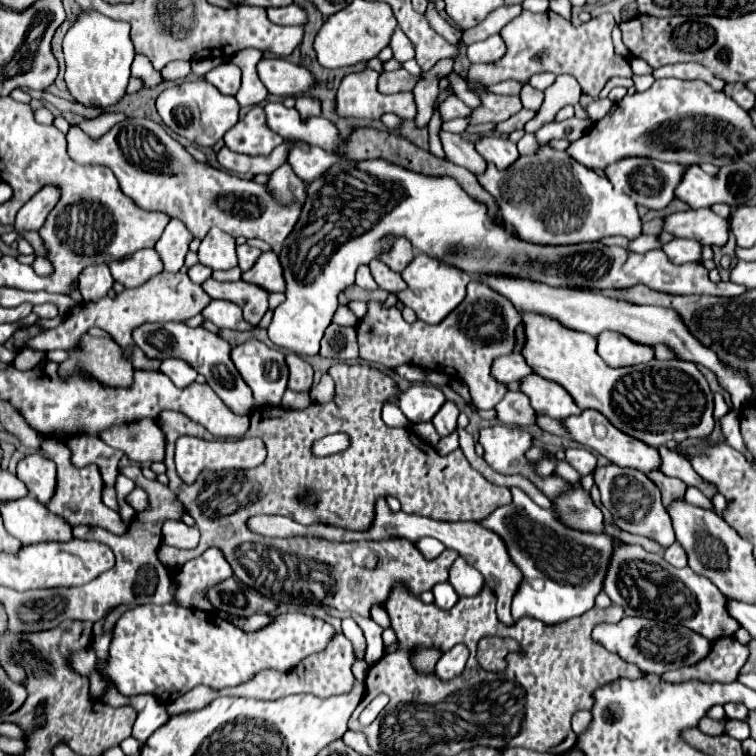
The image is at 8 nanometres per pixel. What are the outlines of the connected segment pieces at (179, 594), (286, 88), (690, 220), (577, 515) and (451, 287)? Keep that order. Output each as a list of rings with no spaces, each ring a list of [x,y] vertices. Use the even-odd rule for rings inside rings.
[[[208,548],[204,554],[186,562],[178,570],[178,588],[174,590],[176,604],[184,608],[204,608],[206,612],[212,612],[212,604],[206,602],[204,590],[230,576],[232,568],[220,548]]]
[[[266,58],[258,62],[258,76],[274,96],[302,96],[316,86],[316,78],[304,66],[292,64],[284,58]]]
[[[710,208],[670,214],[664,222],[664,230],[704,246],[724,246],[728,242],[728,220],[716,216]]]
[[[580,484],[576,486],[576,494],[568,494],[568,498],[560,498],[560,508],[552,506],[558,510],[560,520],[566,526],[572,526],[576,530],[588,530],[588,532],[604,532],[604,516],[600,508],[594,506],[592,498],[582,490]]]
[[[424,254],[416,256],[412,260],[412,266],[408,266],[402,272],[404,282],[408,284],[408,288],[404,292],[396,292],[396,298],[412,308],[418,316],[418,320],[426,322],[426,324],[438,324],[442,322],[466,296],[466,286],[472,280],[468,274],[464,274],[462,270],[456,270],[454,266],[444,266],[442,262],[436,262],[434,258],[426,258]]]

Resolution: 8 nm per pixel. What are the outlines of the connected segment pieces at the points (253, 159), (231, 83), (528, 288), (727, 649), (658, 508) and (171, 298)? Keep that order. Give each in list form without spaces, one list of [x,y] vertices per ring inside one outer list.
[[[288,142],[280,144],[268,156],[244,156],[228,150],[226,146],[216,154],[218,164],[234,174],[256,176],[256,174],[272,174],[276,166],[284,164],[284,156],[288,156]]]
[[[232,62],[214,68],[204,78],[210,84],[214,84],[222,94],[228,94],[228,96],[234,96],[238,92],[238,88],[240,88],[240,68],[236,64],[232,64]]]
[[[480,276],[478,280],[488,282],[488,286],[494,286],[496,292],[506,294],[506,298],[512,300],[512,304],[518,310],[548,314],[548,316],[556,318],[558,322],[562,322],[564,326],[568,326],[576,332],[586,332],[586,334],[598,336],[604,330],[614,330],[614,332],[624,334],[626,338],[630,338],[632,342],[638,342],[642,346],[656,346],[656,344],[668,346],[676,354],[678,360],[686,360],[686,362],[694,362],[694,364],[702,364],[702,366],[710,368],[716,374],[720,386],[730,394],[736,412],[740,412],[750,402],[750,398],[754,394],[754,388],[752,388],[754,384],[748,380],[748,374],[744,374],[744,370],[734,370],[728,364],[720,362],[720,358],[716,356],[714,350],[706,348],[696,336],[690,334],[690,330],[686,328],[680,314],[672,308],[640,306],[640,304],[632,304],[632,302],[626,302],[626,300],[608,298],[608,296],[602,296],[602,294],[578,292],[578,290],[568,290],[568,288],[550,288],[550,286],[544,286],[544,284],[536,284],[536,282],[528,282],[528,280],[516,280],[516,278]]]
[[[726,636],[712,642],[712,652],[694,666],[670,670],[664,676],[668,682],[684,682],[698,678],[702,682],[734,682],[748,658],[748,648],[736,638]]]
[[[608,464],[604,468],[596,468],[594,482],[600,490],[602,504],[612,514],[612,522],[618,528],[622,528],[630,534],[652,538],[662,548],[668,548],[676,542],[674,530],[672,530],[672,520],[668,518],[668,512],[666,512],[666,508],[662,506],[662,500],[660,500],[660,490],[654,486],[654,482],[644,472]]]
[[[162,272],[160,276],[150,278],[142,286],[116,294],[116,298],[104,296],[98,302],[82,302],[82,304],[74,306],[60,326],[36,334],[24,346],[44,352],[44,354],[50,350],[74,350],[74,348],[78,348],[82,334],[86,334],[88,328],[96,326],[112,336],[112,340],[122,348],[122,354],[126,360],[132,360],[134,328],[138,328],[146,322],[170,322],[170,320],[184,322],[184,320],[200,314],[208,306],[210,300],[212,298],[208,294],[204,294],[204,290],[198,284],[192,284],[192,280],[188,278],[186,272],[176,272],[176,274]]]

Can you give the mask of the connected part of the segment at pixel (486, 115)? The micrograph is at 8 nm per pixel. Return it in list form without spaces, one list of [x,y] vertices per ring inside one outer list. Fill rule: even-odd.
[[[484,94],[482,106],[476,108],[470,116],[472,124],[484,124],[484,122],[502,122],[514,116],[522,110],[518,96],[496,96],[496,94]]]

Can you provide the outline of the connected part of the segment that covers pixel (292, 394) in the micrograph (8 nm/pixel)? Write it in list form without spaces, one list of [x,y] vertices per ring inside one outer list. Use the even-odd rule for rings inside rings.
[[[286,390],[282,406],[288,410],[302,410],[304,406],[310,406],[310,396],[306,392],[296,392],[296,390]]]

